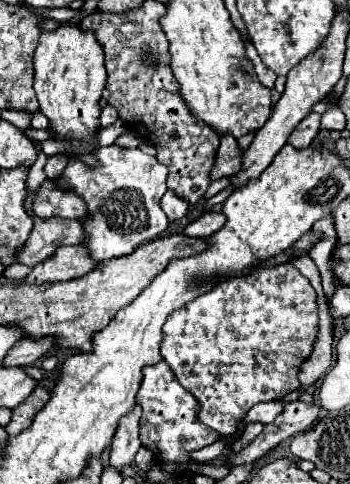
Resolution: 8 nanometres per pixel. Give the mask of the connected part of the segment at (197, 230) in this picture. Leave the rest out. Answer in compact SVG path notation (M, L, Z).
M207 212L201 218L197 218L195 222L187 224L183 234L191 236L191 238L209 238L213 232L217 232L221 226L225 224L225 216L217 214L217 212Z

